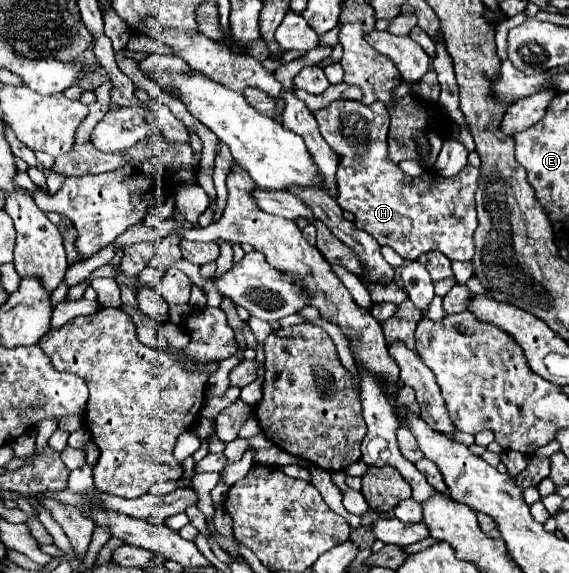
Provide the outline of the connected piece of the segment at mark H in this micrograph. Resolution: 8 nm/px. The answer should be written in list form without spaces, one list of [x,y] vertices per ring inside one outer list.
[[[334,101],[326,109],[314,113],[322,137],[338,155],[338,205],[344,211],[352,211],[356,215],[356,227],[370,233],[380,245],[392,247],[404,259],[418,259],[422,253],[440,251],[448,259],[454,261],[470,261],[474,255],[472,235],[478,227],[476,219],[476,201],[474,193],[480,181],[480,169],[466,165],[454,177],[438,177],[436,171],[424,171],[420,177],[408,177],[402,169],[388,159],[388,125],[390,115],[382,101],[374,101],[372,105],[364,105],[360,101]]]

